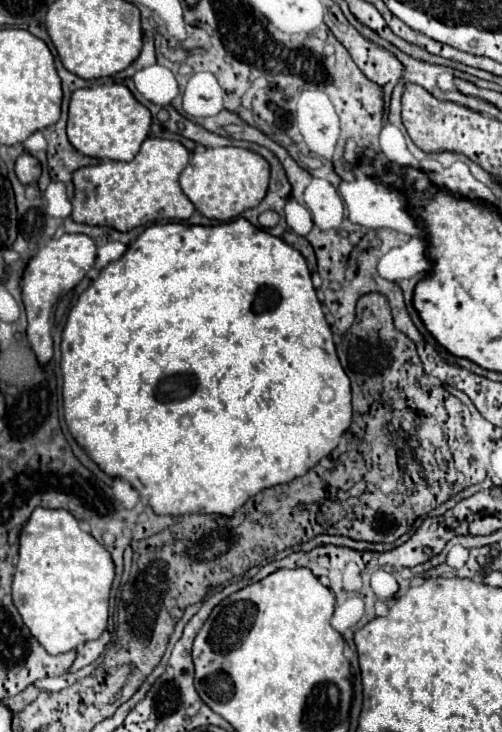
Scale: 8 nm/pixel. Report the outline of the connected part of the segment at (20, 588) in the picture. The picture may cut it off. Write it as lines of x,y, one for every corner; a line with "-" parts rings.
36,508
20,532
20,552
12,582
12,598
24,624
48,654
64,654
78,644
96,640
108,624
108,598
114,580
114,564
102,544
82,532
68,510

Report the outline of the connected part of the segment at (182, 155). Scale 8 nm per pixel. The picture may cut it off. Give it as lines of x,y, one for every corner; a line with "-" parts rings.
146,138
132,162
105,160
74,172
72,220
88,226
110,226
118,232
164,220
188,220
194,204
182,194
178,176
186,168
190,152
176,140

